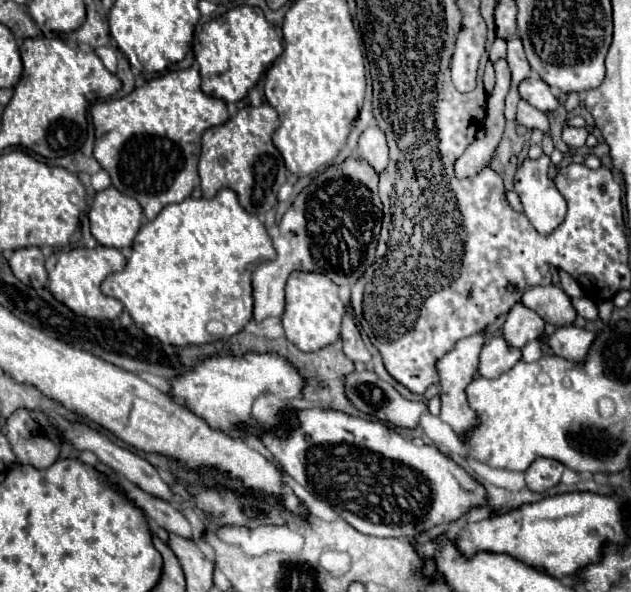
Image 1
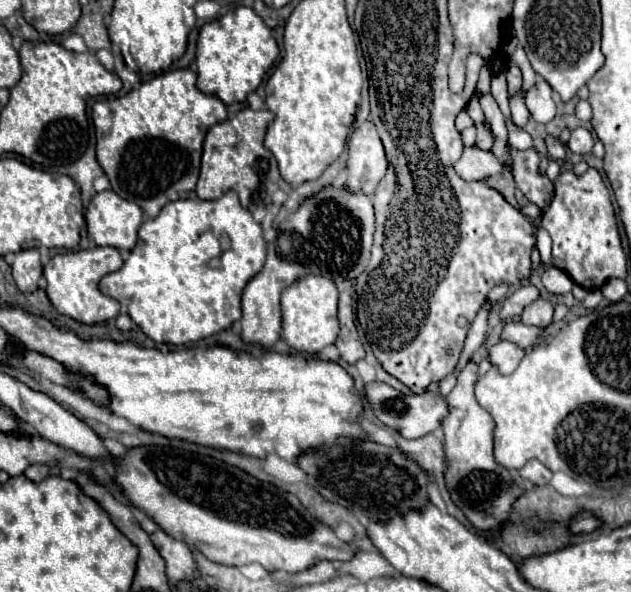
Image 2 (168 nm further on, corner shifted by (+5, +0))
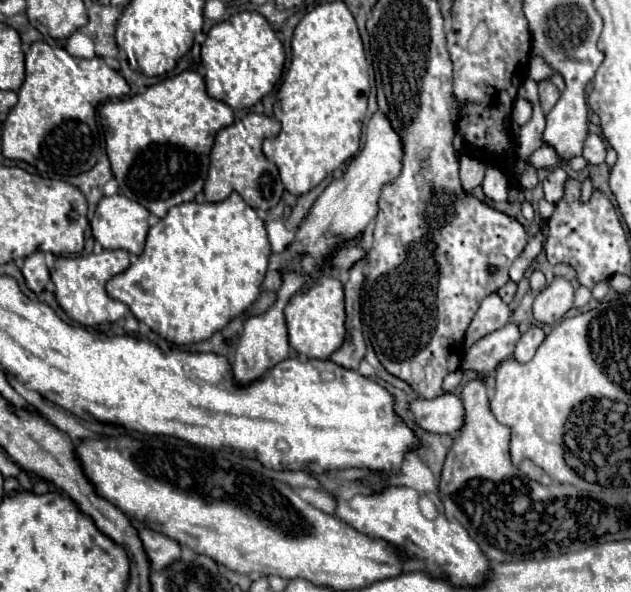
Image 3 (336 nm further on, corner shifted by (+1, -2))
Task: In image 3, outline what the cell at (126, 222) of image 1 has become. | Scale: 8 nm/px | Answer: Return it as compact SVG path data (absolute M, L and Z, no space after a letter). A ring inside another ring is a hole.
M114 194L114 196L104 196L98 202L98 208L94 212L92 218L92 234L94 238L102 244L102 248L120 248L132 254L140 254L146 242L146 232L148 232L148 216L150 212L142 206L136 204L134 200L128 200L122 194Z

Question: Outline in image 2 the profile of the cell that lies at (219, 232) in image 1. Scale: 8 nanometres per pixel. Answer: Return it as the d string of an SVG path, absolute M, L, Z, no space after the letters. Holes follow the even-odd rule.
M230 190L218 200L180 199L168 202L154 220L148 220L140 226L138 244L130 258L120 270L106 274L100 280L100 292L124 304L130 318L154 342L195 343L228 330L232 322L240 320L242 290L248 280L262 270L264 260L266 240L262 238L262 228L252 214L240 206L236 192Z

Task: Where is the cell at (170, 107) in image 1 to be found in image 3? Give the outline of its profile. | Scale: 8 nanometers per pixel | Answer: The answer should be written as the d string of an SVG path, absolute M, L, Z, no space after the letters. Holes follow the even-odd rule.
M184 70L172 78L166 78L132 98L106 102L98 114L102 126L108 132L106 154L112 172L118 180L120 192L126 198L148 208L158 218L164 218L172 206L194 200L194 196L202 190L208 172L208 156L214 144L214 136L220 128L226 128L234 122L232 108L216 98L210 98L204 88L204 78L194 70Z

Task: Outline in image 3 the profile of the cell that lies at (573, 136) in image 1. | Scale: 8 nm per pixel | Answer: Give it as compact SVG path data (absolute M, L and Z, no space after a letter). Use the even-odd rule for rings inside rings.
M588 134L584 140L584 150L582 156L586 158L588 164L602 164L606 158L606 146L604 140L596 134Z

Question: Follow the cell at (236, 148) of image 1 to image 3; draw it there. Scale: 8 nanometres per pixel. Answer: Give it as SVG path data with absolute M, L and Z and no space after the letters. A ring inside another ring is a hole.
M246 114L242 120L236 120L232 126L222 128L216 134L212 152L210 152L210 168L204 182L206 202L222 202L232 192L238 192L248 206L254 210L270 210L274 208L284 192L284 184L280 180L278 168L272 160L268 160L262 152L262 142L268 136L276 136L280 132L280 122L266 114Z

